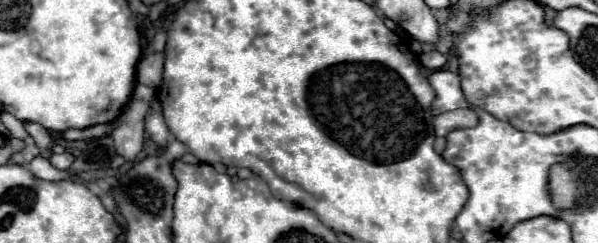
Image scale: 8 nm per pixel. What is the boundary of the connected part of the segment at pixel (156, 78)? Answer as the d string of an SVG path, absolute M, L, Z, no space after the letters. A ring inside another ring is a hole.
M152 53L138 63L136 79L138 83L158 89L162 85L162 71L164 71L164 53Z

